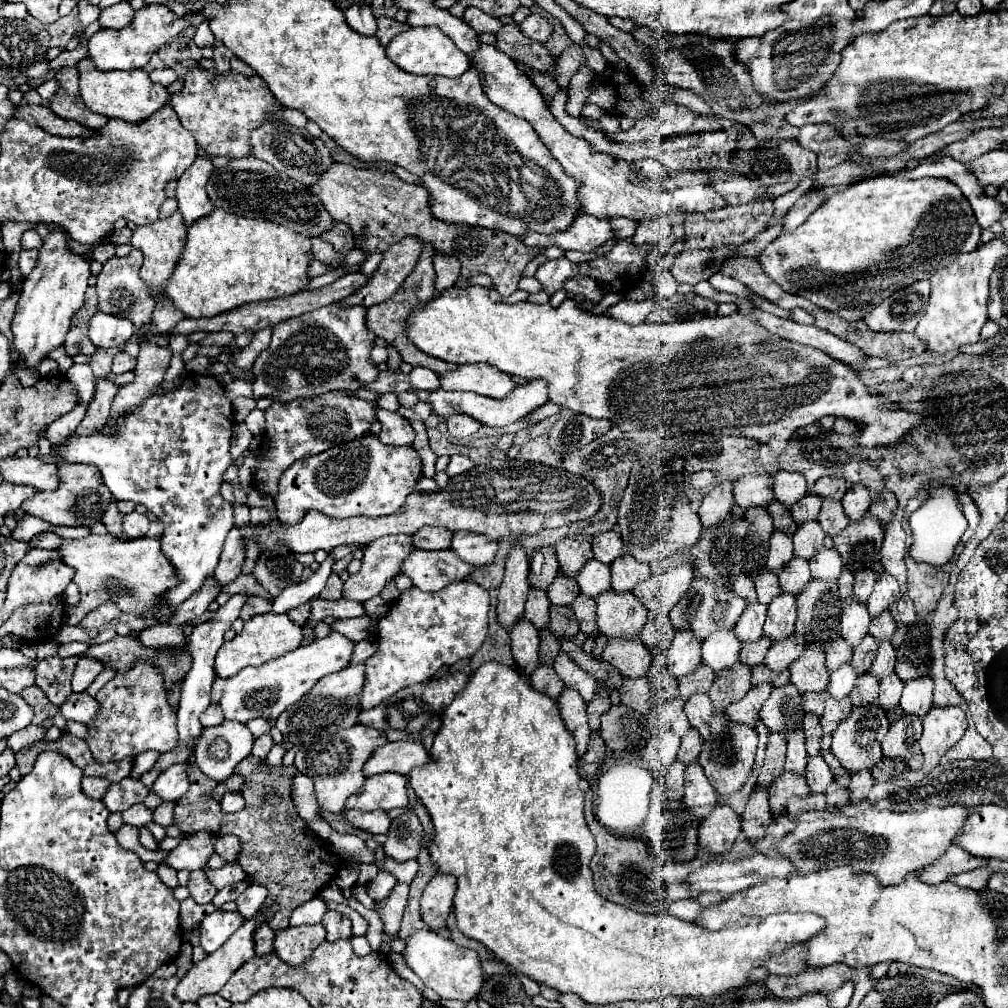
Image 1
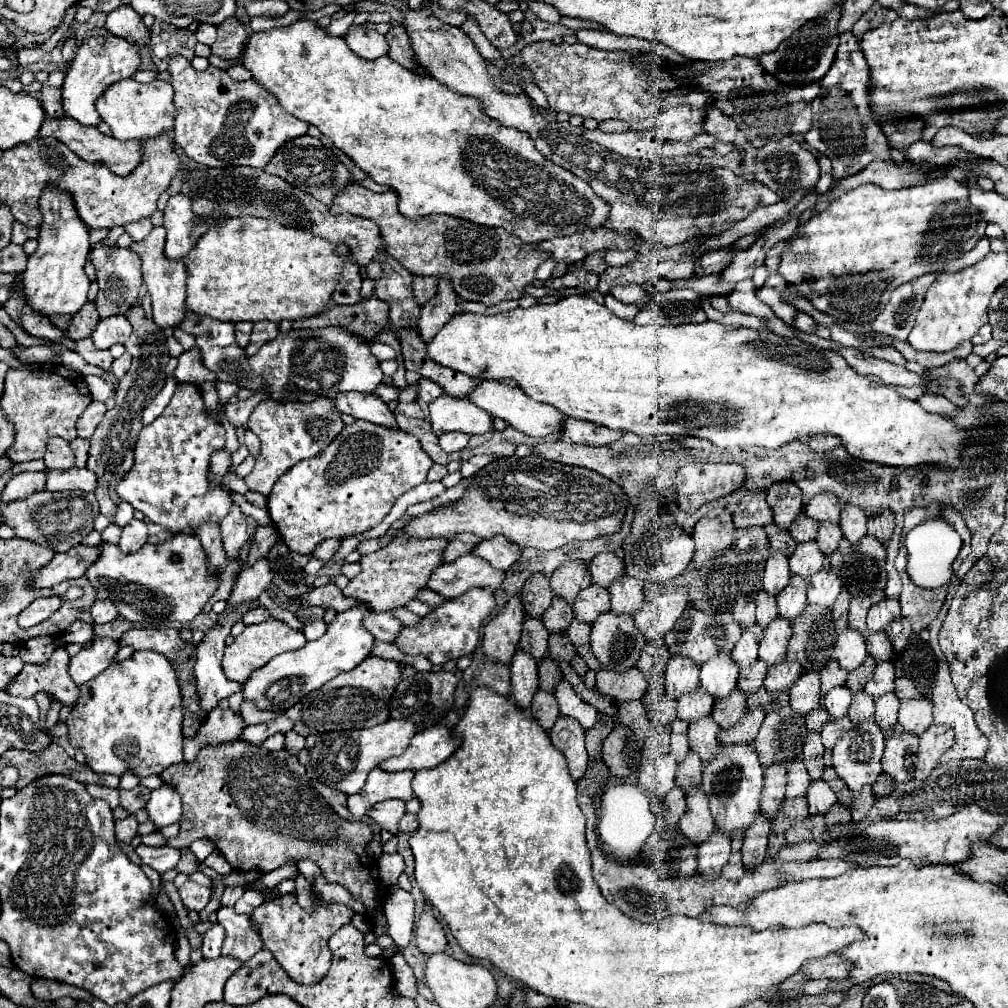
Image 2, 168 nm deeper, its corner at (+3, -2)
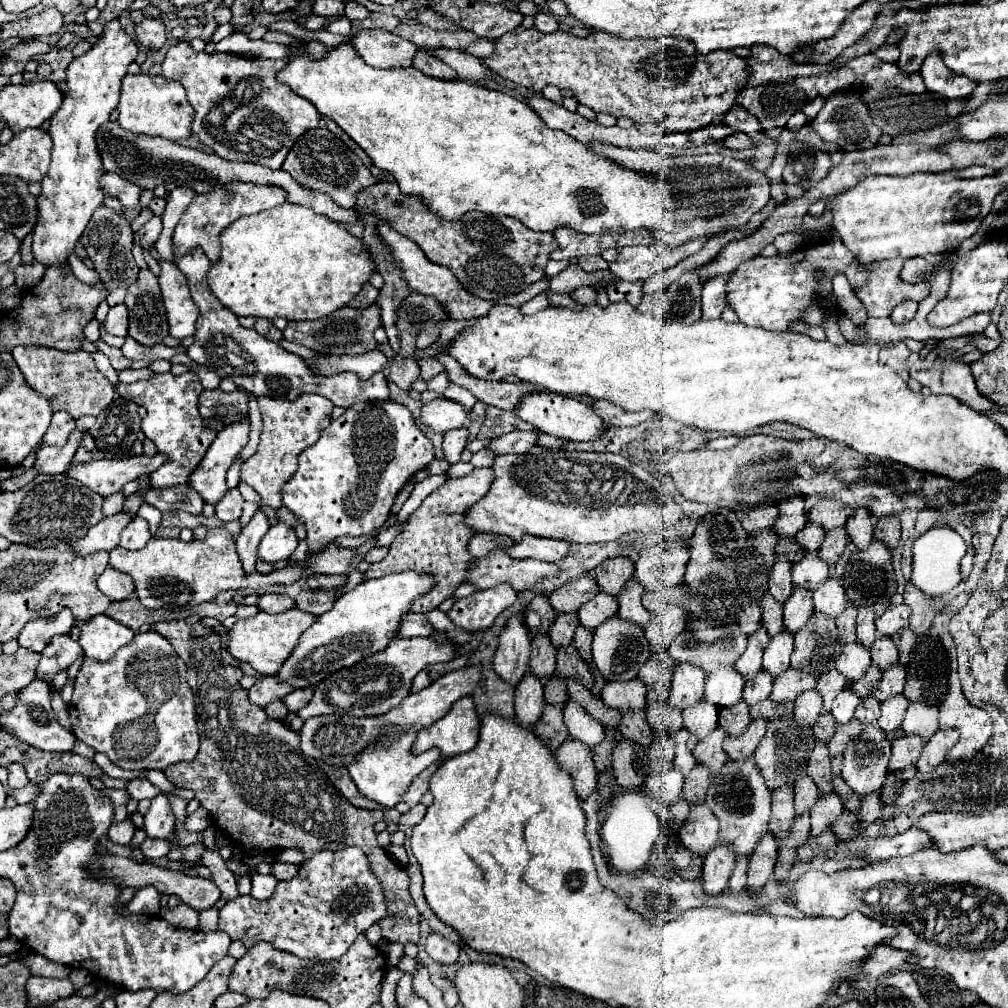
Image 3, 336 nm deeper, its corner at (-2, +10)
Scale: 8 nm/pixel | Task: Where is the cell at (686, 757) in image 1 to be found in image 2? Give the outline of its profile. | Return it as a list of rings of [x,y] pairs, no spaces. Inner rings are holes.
[[[688,751],[686,759],[678,763],[678,773],[676,773],[676,785],[682,787],[684,791],[698,787],[700,785],[700,775],[702,775],[702,761],[696,751]]]

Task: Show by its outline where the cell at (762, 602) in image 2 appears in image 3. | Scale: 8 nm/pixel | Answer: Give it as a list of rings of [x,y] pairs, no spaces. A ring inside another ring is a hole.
[[[769,595],[760,603],[761,625],[767,629],[769,637],[775,637],[783,631],[783,605],[777,605]]]

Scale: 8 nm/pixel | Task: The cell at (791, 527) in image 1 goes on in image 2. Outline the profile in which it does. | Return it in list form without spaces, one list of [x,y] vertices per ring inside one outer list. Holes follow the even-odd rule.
[[[768,523],[766,533],[768,533],[768,541],[770,541],[774,551],[780,551],[784,555],[792,555],[796,541],[792,541],[792,535],[788,529],[780,529],[776,523]]]

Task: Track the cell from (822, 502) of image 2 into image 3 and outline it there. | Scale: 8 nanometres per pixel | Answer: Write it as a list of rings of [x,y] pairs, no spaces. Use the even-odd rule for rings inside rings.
[[[821,497],[817,505],[809,513],[809,523],[823,527],[825,531],[843,527],[851,515],[851,509],[845,509],[845,505],[839,499],[833,497]]]

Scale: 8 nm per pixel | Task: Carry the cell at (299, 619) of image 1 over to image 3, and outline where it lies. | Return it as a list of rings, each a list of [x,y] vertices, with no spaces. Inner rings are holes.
[[[301,591],[295,603],[301,611],[309,611],[319,617],[333,607],[335,599],[333,599],[333,591]]]

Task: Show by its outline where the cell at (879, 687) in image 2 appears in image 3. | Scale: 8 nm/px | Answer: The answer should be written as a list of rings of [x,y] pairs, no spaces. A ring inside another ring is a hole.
[[[893,665],[893,669],[887,669],[887,671],[883,673],[881,685],[873,691],[873,697],[875,697],[879,703],[883,703],[883,701],[887,701],[887,699],[893,697],[893,695],[903,693],[905,679],[907,679],[905,667],[901,667],[901,665]]]

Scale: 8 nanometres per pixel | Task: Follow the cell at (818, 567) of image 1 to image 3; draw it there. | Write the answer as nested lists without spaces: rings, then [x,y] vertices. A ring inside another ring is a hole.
[[[827,579],[825,585],[819,585],[813,591],[813,603],[815,603],[815,611],[825,613],[829,617],[837,617],[843,613],[847,605],[845,589],[837,579]]]

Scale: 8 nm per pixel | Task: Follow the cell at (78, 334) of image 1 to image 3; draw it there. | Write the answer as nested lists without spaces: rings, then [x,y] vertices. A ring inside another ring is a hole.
[[[97,341],[97,347],[99,347],[101,353],[105,353],[105,355],[109,357],[111,365],[115,367],[115,371],[123,371],[123,369],[129,369],[129,367],[133,365],[133,361],[129,361],[127,357],[123,357],[121,349],[117,349],[117,347],[109,347],[109,345],[105,345],[103,341]]]

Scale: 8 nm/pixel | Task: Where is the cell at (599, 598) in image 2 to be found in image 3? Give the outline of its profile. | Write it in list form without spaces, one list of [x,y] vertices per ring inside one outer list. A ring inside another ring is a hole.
[[[597,593],[597,597],[593,601],[589,601],[589,605],[585,605],[585,609],[581,609],[579,613],[579,623],[589,629],[595,631],[601,623],[605,623],[607,619],[617,615],[617,599],[609,597],[607,593]]]

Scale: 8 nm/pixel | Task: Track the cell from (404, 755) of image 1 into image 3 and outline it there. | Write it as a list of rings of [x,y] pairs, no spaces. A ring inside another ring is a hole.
[[[471,695],[461,697],[453,703],[449,713],[437,723],[423,729],[415,741],[415,753],[427,749],[441,749],[443,757],[453,757],[471,751],[479,741],[479,717]]]

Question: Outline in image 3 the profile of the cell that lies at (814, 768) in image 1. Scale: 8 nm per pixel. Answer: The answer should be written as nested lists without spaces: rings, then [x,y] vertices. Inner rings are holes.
[[[837,793],[821,795],[815,809],[811,809],[811,837],[819,837],[831,825],[837,821],[837,817],[843,813],[843,805],[837,797]]]

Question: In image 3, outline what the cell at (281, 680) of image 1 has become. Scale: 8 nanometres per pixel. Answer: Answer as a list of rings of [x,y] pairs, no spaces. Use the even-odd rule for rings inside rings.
[[[403,571],[379,579],[367,579],[353,591],[339,595],[333,609],[323,613],[301,637],[297,649],[277,673],[277,679],[289,681],[295,689],[303,689],[321,683],[333,671],[351,667],[365,657],[379,653],[397,637],[401,617],[411,611],[411,603],[429,593],[433,587],[435,579],[431,575]]]

